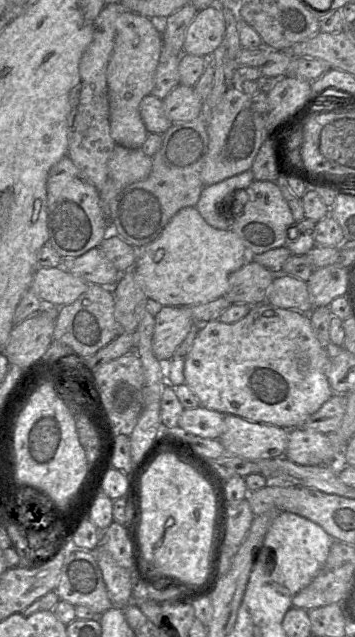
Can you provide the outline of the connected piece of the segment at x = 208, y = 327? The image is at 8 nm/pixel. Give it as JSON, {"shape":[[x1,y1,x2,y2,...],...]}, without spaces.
{"shape":[[267,301,252,305,248,314,238,321,225,323,219,319,209,320,200,325,191,349,184,357,184,378,185,384,196,394,200,406,215,410,223,414,233,414,248,421,256,423,271,424,291,430,310,415,314,414,334,394,328,381,328,364,331,348,325,348,317,338,309,313,303,313,297,309,286,309,277,307]]}

